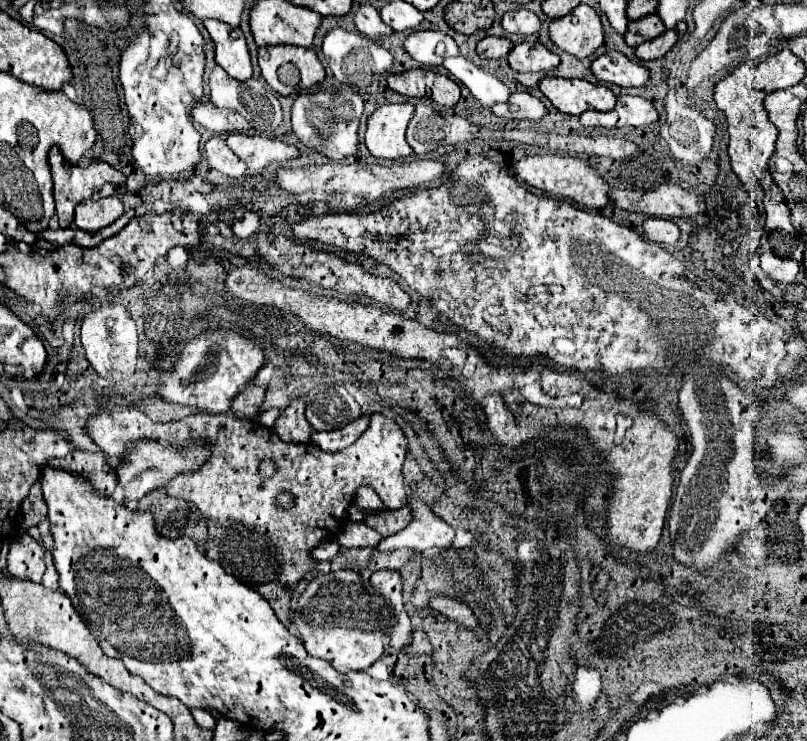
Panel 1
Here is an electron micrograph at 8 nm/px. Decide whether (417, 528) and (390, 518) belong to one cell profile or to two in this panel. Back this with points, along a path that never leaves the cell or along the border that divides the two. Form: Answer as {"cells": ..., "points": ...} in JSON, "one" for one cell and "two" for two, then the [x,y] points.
{"cells":"two","points":[[383,538],[398,533],[398,531],[407,527],[407,524],[411,521],[411,509],[407,506]]}

